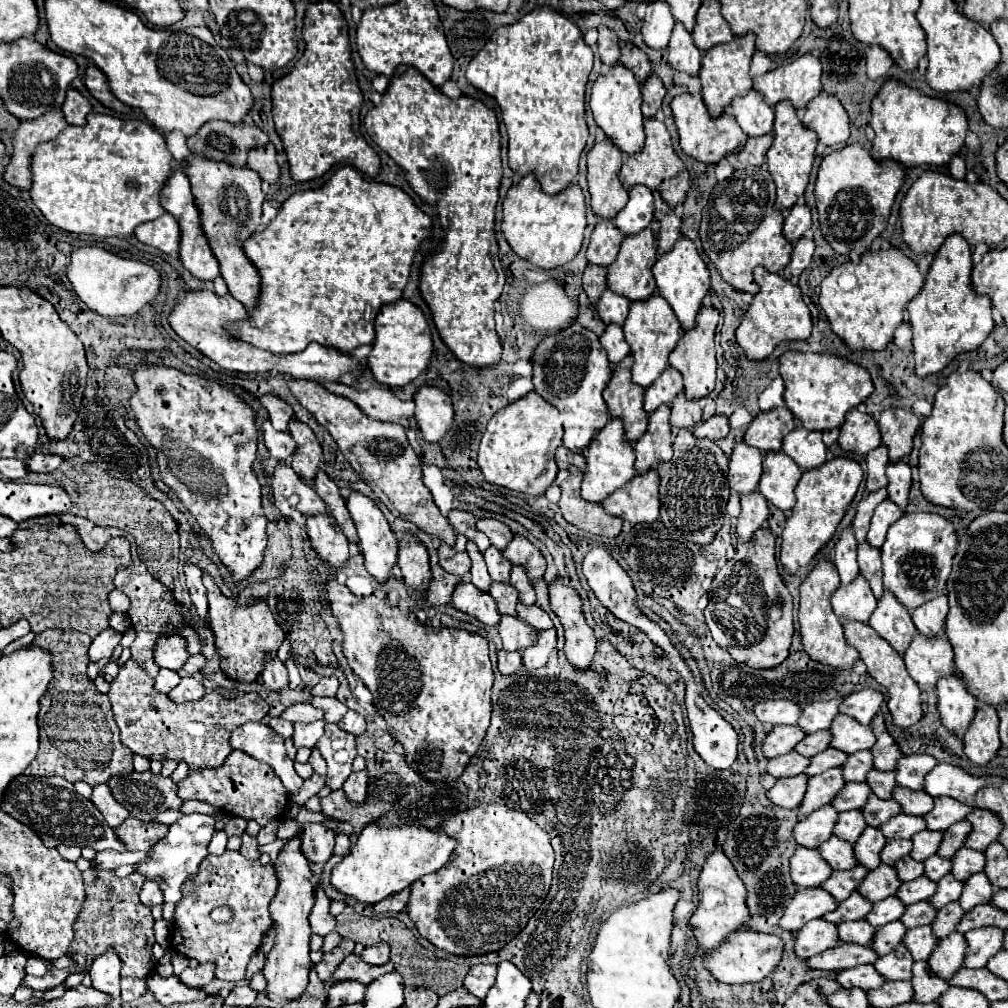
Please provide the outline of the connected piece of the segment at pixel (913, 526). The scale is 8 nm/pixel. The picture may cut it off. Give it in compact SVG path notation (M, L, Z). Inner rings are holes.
M905 513L899 521L895 521L889 527L887 539L881 547L883 589L893 593L907 611L913 611L923 603L947 593L945 583L951 573L955 549L957 533L947 519L935 513ZM913 555L921 555L929 563L905 563L911 561Z

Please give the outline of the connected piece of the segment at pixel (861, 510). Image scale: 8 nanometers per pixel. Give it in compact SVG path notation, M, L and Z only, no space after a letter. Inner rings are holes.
M875 491L875 495L867 493L865 499L857 505L857 515L853 519L853 533L855 533L855 539L857 543L863 543L865 541L865 535L867 535L867 527L871 523L871 517L873 517L873 511L875 507L887 499L887 491Z

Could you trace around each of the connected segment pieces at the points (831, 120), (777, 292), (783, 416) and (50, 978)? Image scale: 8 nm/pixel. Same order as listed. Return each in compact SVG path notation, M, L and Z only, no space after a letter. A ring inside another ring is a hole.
M821 91L805 109L803 125L817 133L819 143L827 147L843 145L849 139L849 115L835 97Z
M755 267L753 271L755 283L759 285L759 293L753 297L751 307L741 319L737 327L737 343L745 351L747 359L761 361L767 359L773 349L783 341L803 341L811 335L811 315L801 297L801 289L781 275L769 275L763 267Z
M787 407L759 413L745 433L745 443L763 453L781 451L781 441L795 429L795 417Z
M89 867L83 873L85 881L85 893L87 899L83 901L83 911L79 913L79 919L75 921L75 939L69 947L67 957L71 957L77 967L75 969L57 969L53 973L45 973L43 977L31 977L27 975L24 981L35 991L45 991L61 985L65 977L71 973L85 973L91 969L93 959L103 955L105 951L113 949L121 959L121 977L137 977L145 979L155 969L155 957L151 953L151 947L155 943L153 937L153 917L151 909L143 907L139 901L139 891L145 879L139 873L131 873L125 879L115 877L113 871L101 871L95 867Z

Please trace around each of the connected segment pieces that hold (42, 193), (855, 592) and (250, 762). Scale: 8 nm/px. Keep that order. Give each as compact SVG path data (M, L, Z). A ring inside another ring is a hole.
M89 113L87 123L83 127L69 125L53 141L37 145L31 157L33 179L29 193L35 207L47 217L47 221L63 231L79 235L97 235L97 237L133 235L135 231L135 237L141 243L151 245L169 255L179 251L179 225L173 215L167 215L163 211L159 203L159 191L167 181L167 175L171 175L169 165L171 159L173 157L165 145L163 135L159 135L157 129L153 129L149 123L137 119L119 119L113 115Z
M859 575L849 583L847 587L839 587L835 595L831 597L833 611L839 619L847 621L859 621L869 623L869 617L873 615L877 607L877 599L871 595L871 589L867 587L865 579L859 579Z
M231 751L231 755L223 761L219 769L201 769L201 771L189 769L189 775L177 783L177 795L183 801L187 799L205 801L221 809L223 813L237 815L243 819L253 819L261 827L265 827L267 821L271 819L281 819L287 803L287 791L281 779L275 773L265 773L265 763L249 755L243 755L243 751Z

